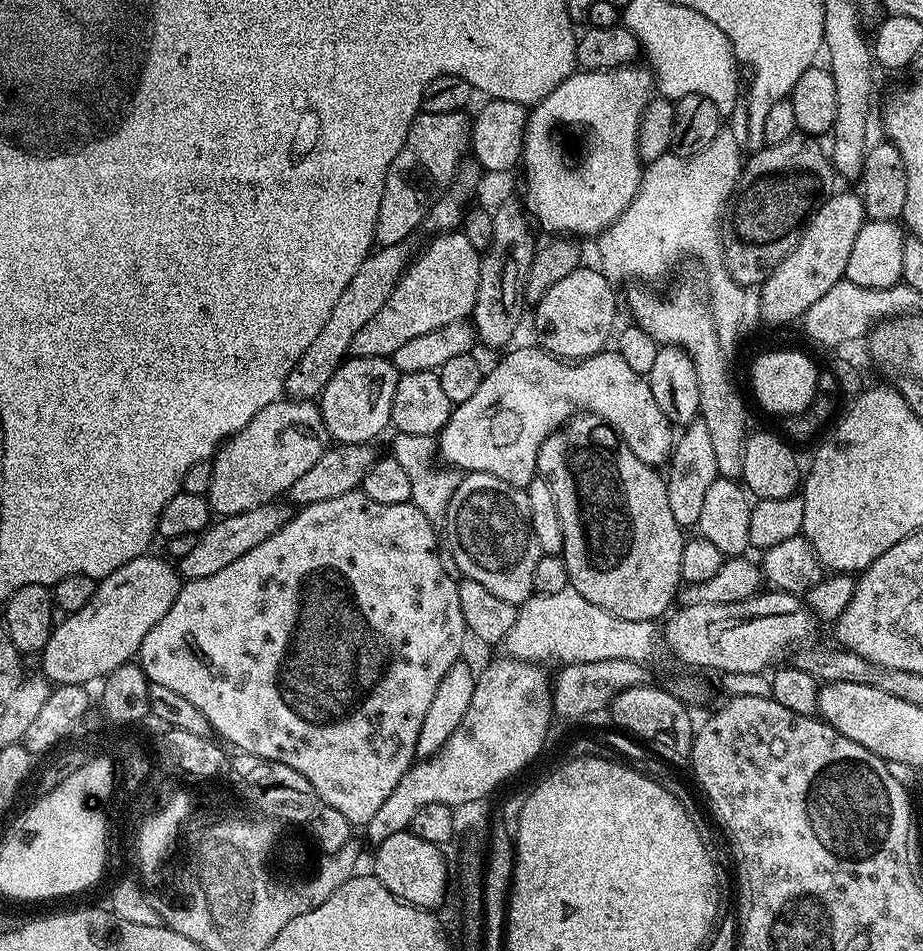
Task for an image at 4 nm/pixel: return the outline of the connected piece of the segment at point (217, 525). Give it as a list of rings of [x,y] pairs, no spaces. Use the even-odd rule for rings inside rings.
[[[279,503],[263,504],[254,510],[246,510],[242,514],[233,516],[221,516],[215,522],[208,525],[198,535],[198,546],[186,554],[186,558],[178,561],[178,571],[185,581],[198,578],[210,578],[210,574],[218,574],[218,570],[230,566],[230,562],[242,558],[249,550],[254,550],[258,542],[266,542],[270,534],[274,534],[288,519],[289,509],[279,508]]]

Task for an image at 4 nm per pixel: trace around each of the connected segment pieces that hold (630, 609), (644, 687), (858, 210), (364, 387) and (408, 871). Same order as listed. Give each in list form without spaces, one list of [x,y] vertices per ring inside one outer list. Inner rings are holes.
[[[578,412],[549,434],[538,450],[536,471],[554,490],[570,587],[586,602],[618,618],[659,621],[673,607],[682,587],[680,571],[686,539],[685,529],[674,522],[670,511],[665,477],[659,476],[653,465],[642,462],[616,435],[616,429],[593,412]]]
[[[651,683],[639,684],[619,692],[610,705],[612,720],[622,731],[653,744],[664,756],[687,757],[692,750],[694,735],[689,705],[679,700],[675,691],[652,687]]]
[[[841,190],[833,191],[831,196],[825,198],[822,206],[818,211],[812,213],[809,218],[807,226],[804,228],[804,233],[799,242],[794,246],[794,250],[790,250],[790,254],[786,254],[786,258],[782,258],[782,262],[777,264],[775,268],[769,272],[767,278],[759,285],[760,291],[760,316],[768,324],[788,324],[791,320],[799,321],[806,310],[810,310],[810,306],[814,306],[814,302],[818,302],[818,298],[822,298],[822,294],[826,294],[826,290],[830,290],[830,286],[834,286],[839,280],[846,277],[846,262],[850,262],[850,250],[854,250],[854,238],[858,238],[858,230],[862,230],[865,222],[864,214],[864,200],[860,197],[859,191],[852,190],[852,192],[840,192]]]
[[[352,356],[326,382],[318,397],[318,407],[326,422],[329,437],[336,444],[366,444],[392,423],[394,390],[398,386],[400,372],[393,361],[385,357]]]
[[[405,830],[390,834],[386,842],[375,845],[374,852],[376,857],[372,860],[371,875],[376,876],[390,894],[415,908],[439,909],[448,892],[448,864],[440,853],[443,852],[441,845],[425,842],[410,830]]]

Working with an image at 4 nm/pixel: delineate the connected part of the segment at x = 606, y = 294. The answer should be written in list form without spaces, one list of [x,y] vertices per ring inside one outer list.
[[[581,266],[574,269],[562,282],[554,282],[550,290],[538,301],[536,308],[536,336],[539,347],[552,356],[569,362],[585,360],[605,351],[604,344],[613,339],[616,324],[616,296],[612,293],[614,284],[595,267]]]

